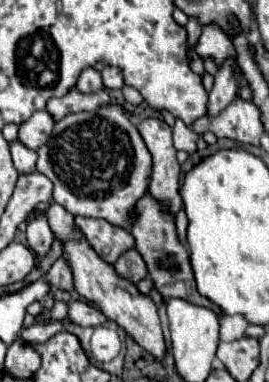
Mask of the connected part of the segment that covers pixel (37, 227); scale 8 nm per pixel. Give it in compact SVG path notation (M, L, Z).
M41 203L37 205L37 209L41 211L41 215L33 221L27 223L27 243L29 247L35 251L37 255L37 263L41 257L45 257L51 251L51 243L53 243L53 233L47 225L47 219L43 217L43 211L49 207L49 203Z

